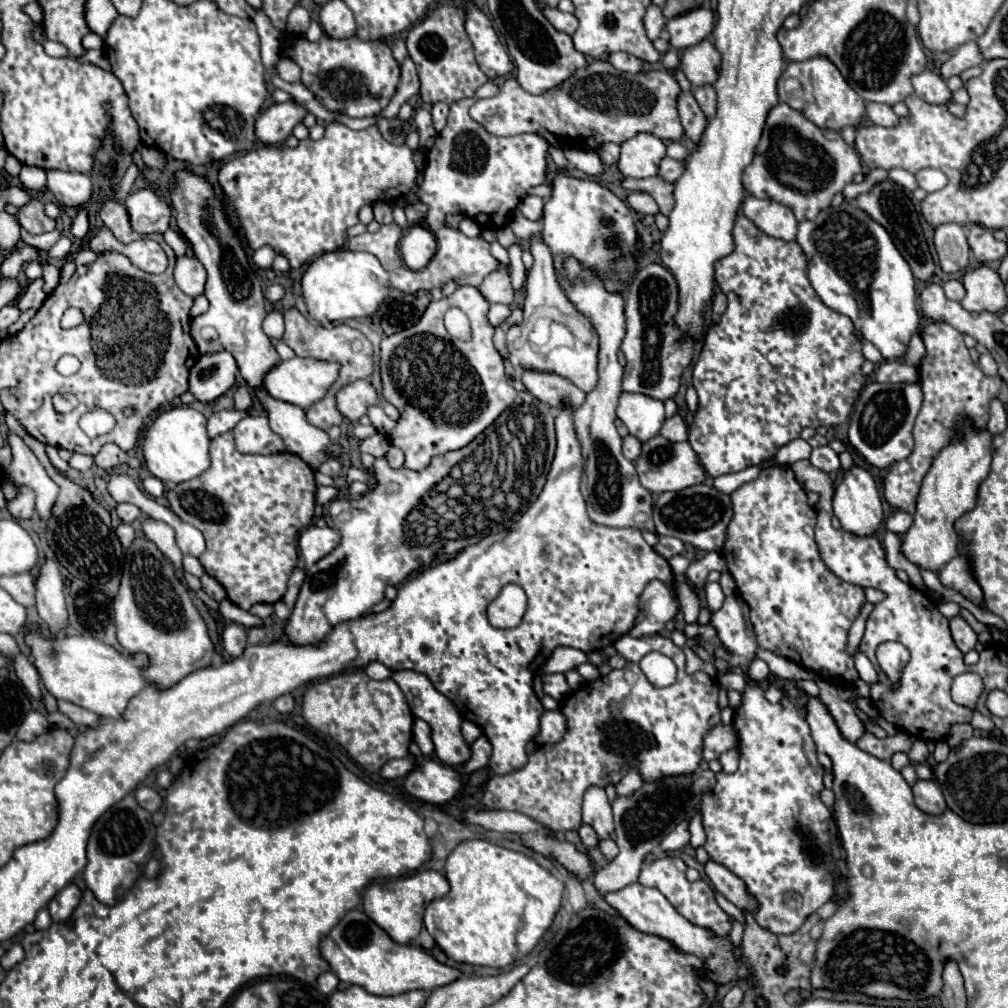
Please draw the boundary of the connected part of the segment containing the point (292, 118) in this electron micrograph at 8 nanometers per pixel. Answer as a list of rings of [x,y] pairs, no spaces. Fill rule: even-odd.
[[[294,100],[272,104],[256,118],[256,140],[262,144],[282,144],[296,124],[300,124],[306,110]]]

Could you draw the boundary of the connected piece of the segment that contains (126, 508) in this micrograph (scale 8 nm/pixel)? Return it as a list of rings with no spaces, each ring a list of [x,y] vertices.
[[[118,504],[116,512],[118,512],[118,516],[122,518],[122,522],[128,522],[128,524],[140,518],[140,510],[138,510],[134,504]]]

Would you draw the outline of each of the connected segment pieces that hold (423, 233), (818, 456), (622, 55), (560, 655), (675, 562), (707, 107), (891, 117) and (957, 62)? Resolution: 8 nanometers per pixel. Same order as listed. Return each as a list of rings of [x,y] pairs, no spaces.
[[[416,224],[406,230],[406,236],[400,238],[400,254],[408,268],[422,270],[436,252],[436,238],[424,226]]]
[[[818,446],[812,450],[812,456],[810,456],[810,462],[824,470],[824,472],[836,472],[840,470],[840,460],[838,460],[838,454],[830,448],[830,446]]]
[[[614,52],[610,54],[610,64],[614,64],[614,68],[622,70],[622,72],[640,72],[644,68],[644,62],[632,54],[626,52]]]
[[[560,646],[560,648],[556,648],[552,652],[552,656],[548,658],[548,662],[542,666],[542,672],[546,672],[546,674],[554,674],[554,672],[564,674],[568,670],[574,670],[576,666],[580,666],[586,660],[588,660],[588,656],[582,650]]]
[[[676,555],[672,557],[668,562],[675,576],[684,574],[690,565],[690,561],[683,555]]]
[[[706,84],[706,86],[694,86],[694,88],[692,88],[692,94],[694,94],[694,98],[698,100],[702,112],[704,112],[708,118],[714,116],[714,108],[716,108],[716,92],[714,92],[714,88],[712,88],[710,84]]]
[[[868,102],[866,104],[866,118],[872,124],[878,124],[878,126],[898,124],[898,116],[892,112],[892,108],[888,104],[878,104],[878,102]]]
[[[966,42],[962,46],[956,48],[956,52],[952,54],[952,58],[948,58],[942,66],[940,66],[940,76],[944,80],[948,80],[950,76],[962,74],[964,70],[972,68],[972,66],[980,66],[984,62],[984,56],[978,48],[976,42]]]

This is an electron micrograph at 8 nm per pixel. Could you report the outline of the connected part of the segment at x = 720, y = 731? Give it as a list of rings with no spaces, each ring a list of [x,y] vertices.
[[[716,724],[714,728],[708,730],[708,734],[704,736],[704,758],[706,760],[714,760],[718,758],[722,752],[734,748],[738,742],[736,732],[732,728],[732,724]]]

